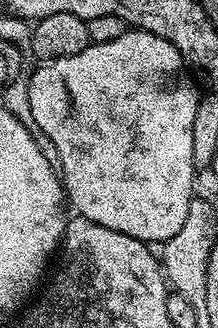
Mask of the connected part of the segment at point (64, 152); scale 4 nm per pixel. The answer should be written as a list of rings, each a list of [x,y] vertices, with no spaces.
[[[128,28],[109,43],[89,44],[85,47],[85,51],[77,51],[77,55],[44,61],[38,67],[40,69],[33,70],[31,77],[26,78],[29,87],[29,107],[33,111],[33,119],[37,119],[37,127],[41,127],[41,131],[49,135],[49,143],[57,147],[59,160],[57,172],[62,180],[63,191],[70,208],[78,216],[93,223],[101,223],[101,227],[109,227],[109,231],[121,231],[121,235],[129,235],[138,241],[173,239],[173,235],[177,235],[177,231],[181,231],[181,227],[185,224],[185,215],[189,215],[189,203],[193,196],[191,188],[194,187],[197,176],[193,163],[193,115],[197,113],[197,103],[201,96],[200,90],[195,90],[196,82],[192,74],[183,73],[185,62],[177,47],[161,39],[161,35],[153,35],[144,29]]]

